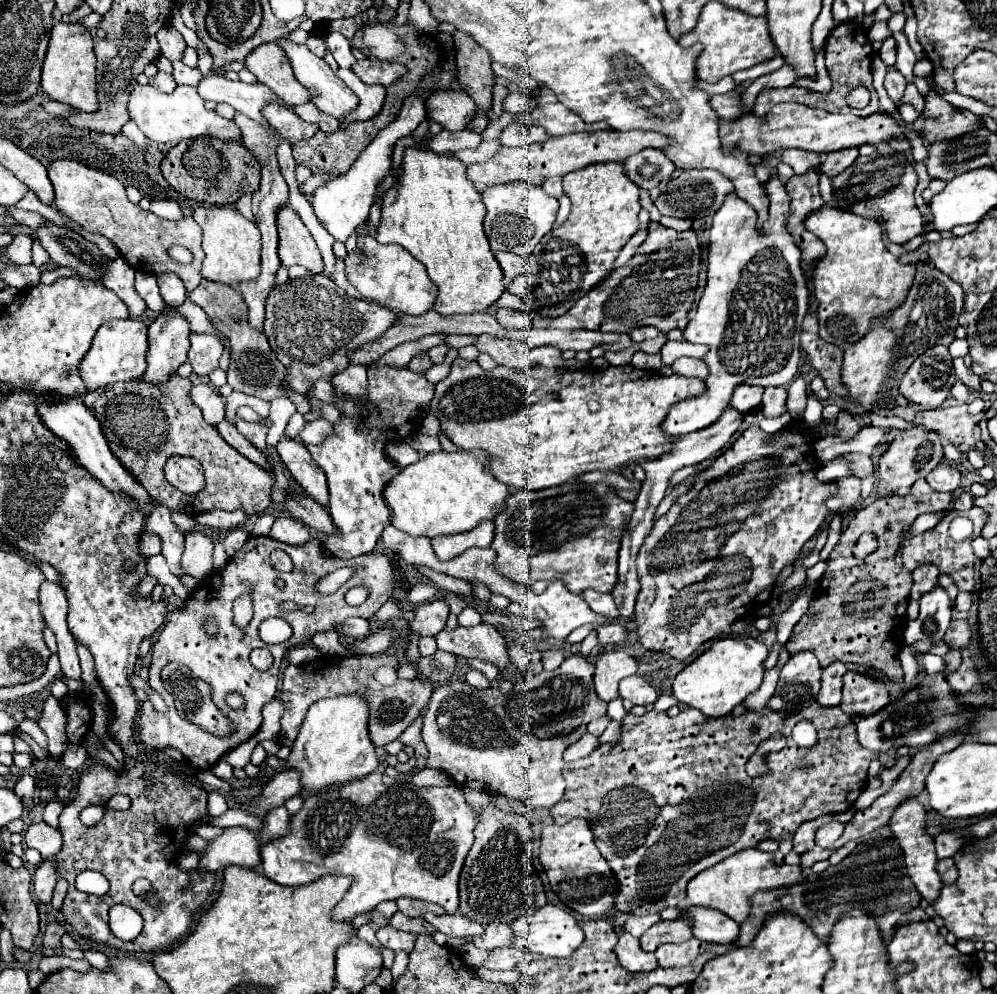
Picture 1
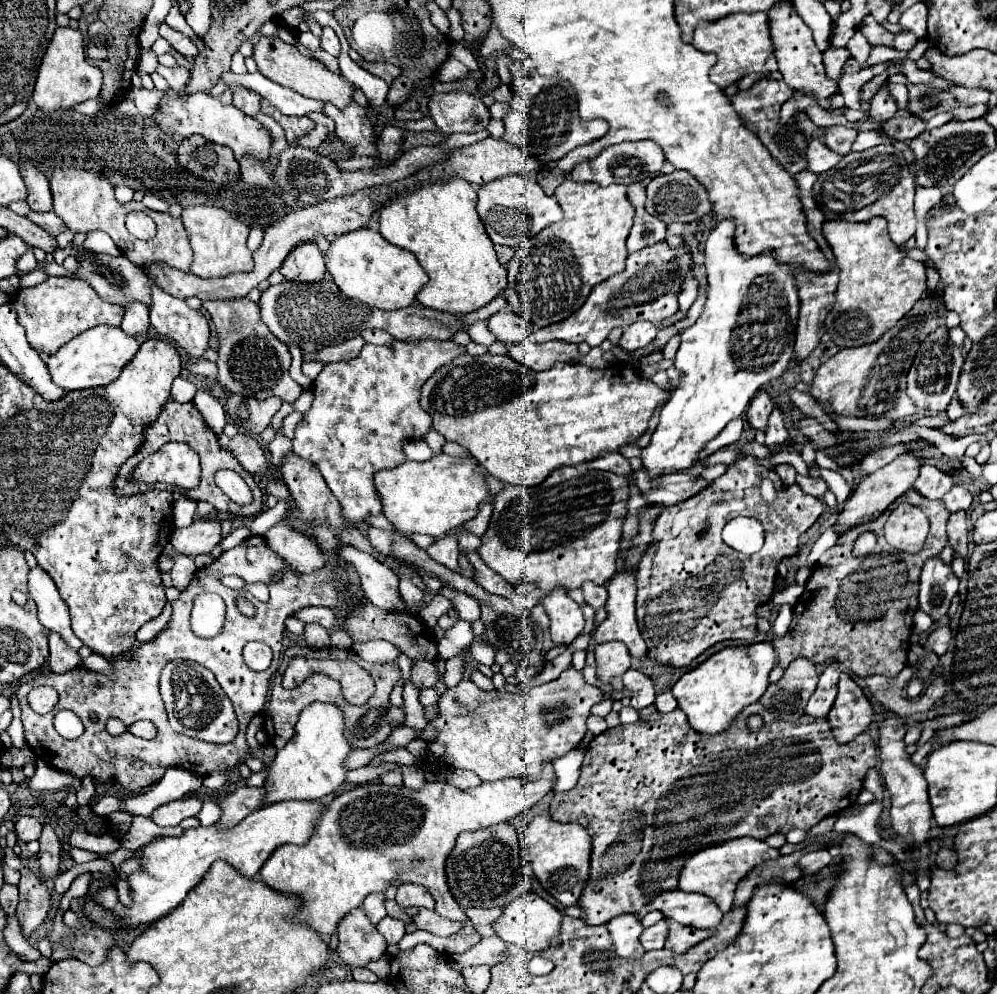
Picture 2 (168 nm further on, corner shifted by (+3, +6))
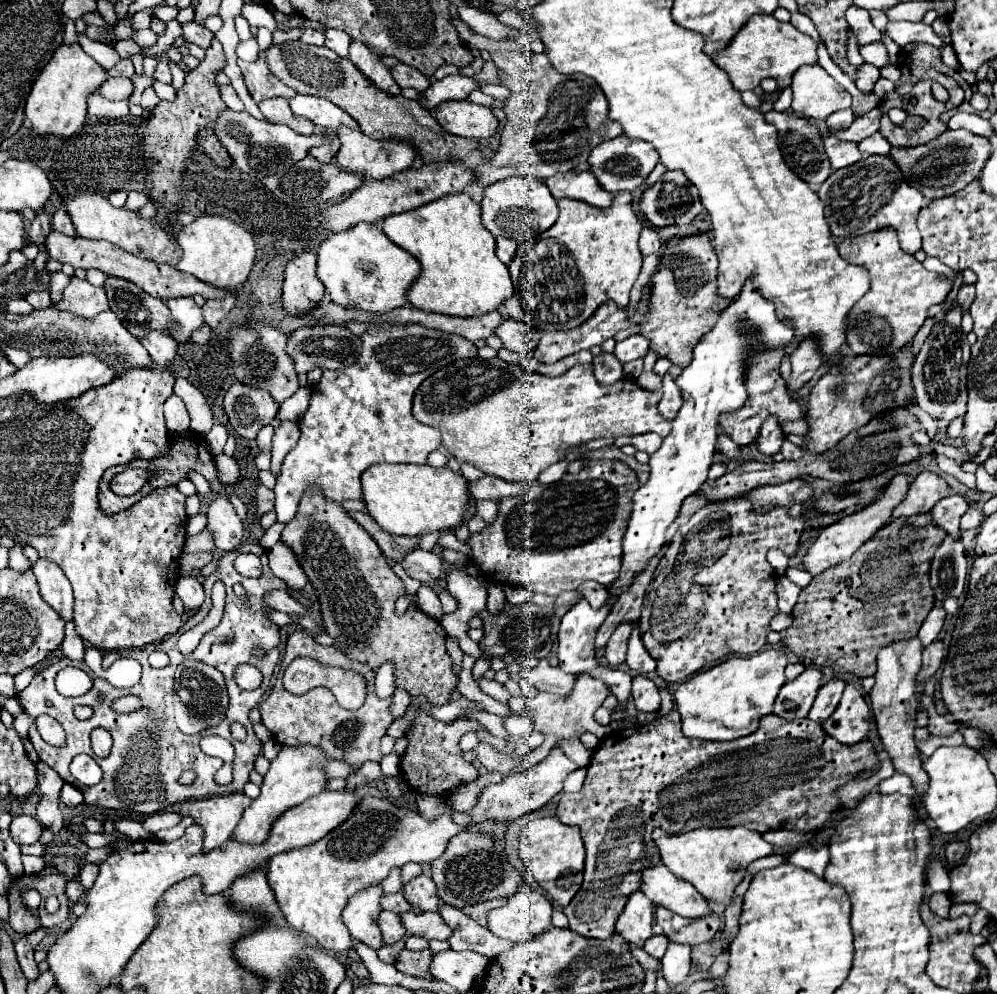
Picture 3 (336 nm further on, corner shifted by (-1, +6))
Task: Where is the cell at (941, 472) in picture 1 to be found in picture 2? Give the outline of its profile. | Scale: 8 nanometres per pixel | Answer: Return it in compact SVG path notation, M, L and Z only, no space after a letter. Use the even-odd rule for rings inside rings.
M924 465L920 469L918 479L912 483L912 489L920 495L924 495L926 499L942 499L950 489L954 487L954 481L948 473L938 471L932 465Z

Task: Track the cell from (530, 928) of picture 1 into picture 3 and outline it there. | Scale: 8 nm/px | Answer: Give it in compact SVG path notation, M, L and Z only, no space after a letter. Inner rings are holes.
M528 885L520 887L516 895L508 897L508 903L488 913L488 929L502 939L524 943L544 933L552 923L550 901L532 891Z

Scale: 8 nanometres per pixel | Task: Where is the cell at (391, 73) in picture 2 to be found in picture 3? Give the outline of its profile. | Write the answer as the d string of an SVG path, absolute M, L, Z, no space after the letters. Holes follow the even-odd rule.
M398 63L398 65L390 67L390 73L392 73L394 81L396 81L400 87L414 87L416 91L424 91L424 89L430 85L430 81L428 81L426 77L418 75L416 69L412 69L412 67L404 65L404 63Z

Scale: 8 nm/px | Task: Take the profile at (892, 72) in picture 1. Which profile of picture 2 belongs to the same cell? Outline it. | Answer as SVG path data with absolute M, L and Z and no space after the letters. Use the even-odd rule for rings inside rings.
M880 89L872 98L869 118L878 121L878 123L884 123L884 121L888 121L896 111L898 111L898 107L896 107L894 99L890 97L890 93L888 93L886 89Z

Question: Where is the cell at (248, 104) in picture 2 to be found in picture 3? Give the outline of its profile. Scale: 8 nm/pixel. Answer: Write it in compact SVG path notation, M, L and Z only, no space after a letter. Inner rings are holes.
M262 57L254 63L238 61L238 65L244 73L244 83L256 103L270 99L270 97L284 97L286 95L286 85L270 73L270 69Z

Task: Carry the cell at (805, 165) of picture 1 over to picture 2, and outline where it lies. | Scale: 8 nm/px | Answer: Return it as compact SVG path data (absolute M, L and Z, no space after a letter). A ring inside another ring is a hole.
M810 139L810 145L808 145L808 169L814 171L814 173L824 173L828 169L832 169L838 161L842 159L842 155L830 151L824 141L820 139Z

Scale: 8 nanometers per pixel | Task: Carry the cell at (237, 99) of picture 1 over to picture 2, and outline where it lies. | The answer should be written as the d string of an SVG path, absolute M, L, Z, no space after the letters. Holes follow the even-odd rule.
M232 71L222 75L222 81L226 81L226 85L230 89L234 89L236 85L248 87L256 93L260 93L264 99L268 99L278 111L282 111L284 115L292 115L292 117L304 117L312 111L322 113L324 103L316 101L316 99L308 99L288 87L282 87L270 79L266 79L262 73L244 73L244 75L236 75Z

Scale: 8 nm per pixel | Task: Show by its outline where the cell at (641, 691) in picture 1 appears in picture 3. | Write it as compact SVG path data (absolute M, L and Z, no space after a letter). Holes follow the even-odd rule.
M636 675L632 679L632 697L638 711L650 713L650 711L658 711L660 707L660 691L654 685L654 681L644 675Z

